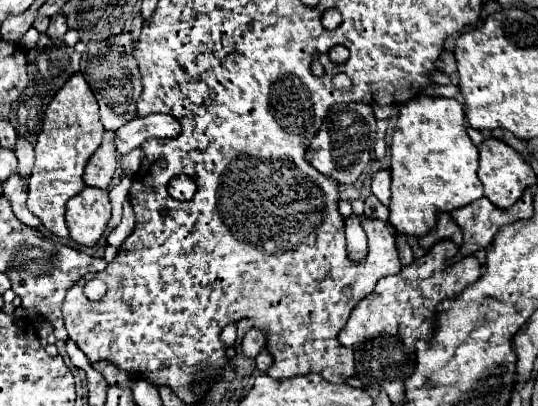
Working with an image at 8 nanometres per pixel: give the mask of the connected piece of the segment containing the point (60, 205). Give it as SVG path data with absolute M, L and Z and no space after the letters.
M76 72L56 92L56 96L50 100L46 108L42 132L38 134L38 142L34 146L36 162L28 178L30 182L28 210L36 214L42 220L42 224L60 238L70 236L70 230L64 218L66 202L84 188L84 178L82 178L84 166L88 158L94 154L94 150L100 146L102 134L104 134L104 126L98 118L96 98L88 82L84 80L84 76Z

